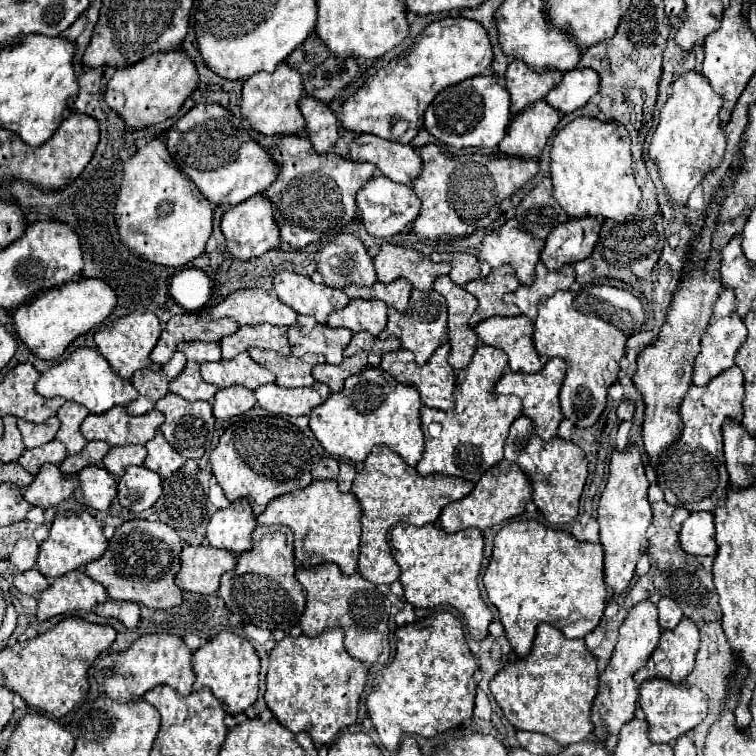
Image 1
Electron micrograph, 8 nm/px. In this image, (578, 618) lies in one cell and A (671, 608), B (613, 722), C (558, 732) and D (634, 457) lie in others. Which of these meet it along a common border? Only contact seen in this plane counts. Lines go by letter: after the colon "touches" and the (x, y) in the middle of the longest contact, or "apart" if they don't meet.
A: apart
B: apart
C: touches (556, 629)
D: touches (603, 562)

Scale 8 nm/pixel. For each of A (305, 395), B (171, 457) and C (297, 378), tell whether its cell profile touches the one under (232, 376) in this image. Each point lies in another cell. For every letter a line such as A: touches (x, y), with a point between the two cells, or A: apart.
A: touches (264, 384)
B: apart
C: touches (262, 365)

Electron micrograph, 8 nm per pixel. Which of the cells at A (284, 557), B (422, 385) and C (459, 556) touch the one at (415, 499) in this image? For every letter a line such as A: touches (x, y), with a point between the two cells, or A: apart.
A: apart
B: apart
C: touches (389, 543)

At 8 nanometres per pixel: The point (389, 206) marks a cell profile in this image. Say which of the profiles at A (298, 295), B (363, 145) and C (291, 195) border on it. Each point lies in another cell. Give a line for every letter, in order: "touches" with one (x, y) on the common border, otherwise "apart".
A: apart
B: touches (394, 181)
C: touches (357, 195)

